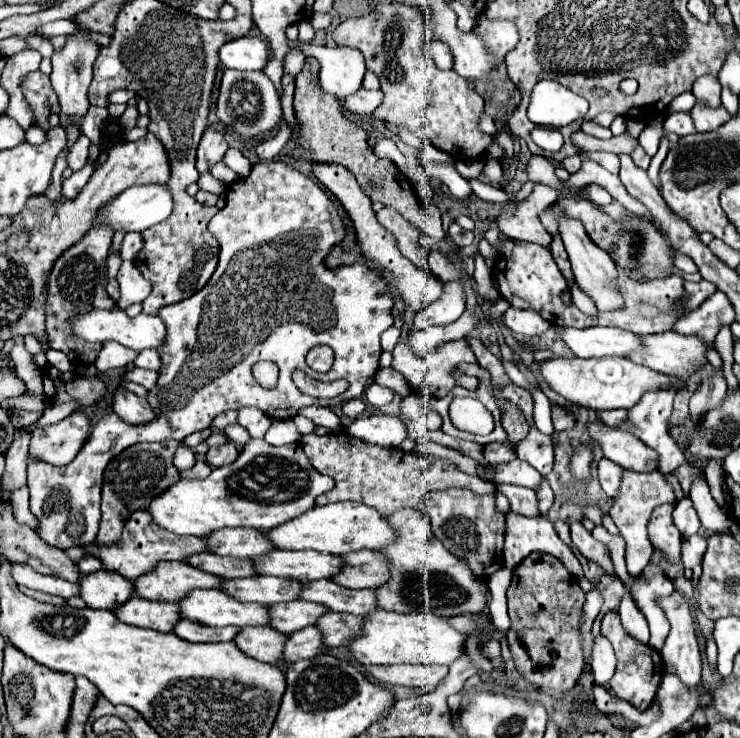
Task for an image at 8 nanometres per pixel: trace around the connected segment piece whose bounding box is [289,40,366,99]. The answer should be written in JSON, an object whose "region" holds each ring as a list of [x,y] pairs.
{"region":[[[290,41],[292,48],[300,47],[306,56],[313,56],[320,63],[318,83],[324,93],[344,99],[356,93],[364,79],[364,57],[358,49],[350,47],[326,47]]]}

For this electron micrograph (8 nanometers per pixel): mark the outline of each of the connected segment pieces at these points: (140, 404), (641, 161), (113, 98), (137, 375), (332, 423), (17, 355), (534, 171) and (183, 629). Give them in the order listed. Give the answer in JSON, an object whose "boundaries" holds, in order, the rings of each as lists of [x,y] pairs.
{"boundaries":[[[[120,387],[112,391],[112,403],[114,403],[114,413],[128,425],[146,425],[156,419],[156,413],[146,399],[122,391]]],[[[640,145],[634,147],[632,159],[634,159],[634,163],[636,163],[640,169],[648,169],[648,165],[650,165],[650,155],[646,155],[646,151],[644,151]]],[[[118,89],[118,91],[112,91],[112,93],[108,95],[108,105],[112,105],[112,103],[128,103],[132,97],[136,97],[134,91]]],[[[134,367],[126,373],[122,373],[122,379],[124,381],[132,381],[132,383],[138,383],[142,387],[146,387],[148,391],[156,385],[156,379],[158,379],[158,373],[156,371],[150,371],[150,369],[140,369],[140,367]]],[[[312,405],[312,407],[304,407],[302,411],[298,411],[298,415],[304,415],[308,419],[312,419],[316,425],[320,427],[328,427],[332,431],[336,431],[340,427],[340,419],[338,415],[328,409],[328,407],[320,407],[320,405]]],[[[16,337],[16,339],[14,339],[14,347],[12,347],[12,351],[10,351],[10,357],[12,357],[12,361],[16,363],[16,369],[14,369],[14,371],[16,371],[18,377],[24,381],[26,391],[28,391],[30,395],[42,395],[44,391],[42,391],[40,367],[36,367],[36,365],[32,363],[32,355],[24,349],[22,337]]],[[[532,155],[532,157],[528,159],[526,173],[528,173],[528,179],[534,181],[534,183],[544,183],[544,185],[560,187],[560,179],[554,175],[554,165],[552,165],[550,159],[546,159],[546,157]]],[[[182,619],[174,627],[174,633],[186,641],[192,641],[192,643],[214,643],[214,641],[234,641],[236,635],[240,633],[240,629],[238,627],[214,629],[208,625],[200,625],[200,623]]]]}

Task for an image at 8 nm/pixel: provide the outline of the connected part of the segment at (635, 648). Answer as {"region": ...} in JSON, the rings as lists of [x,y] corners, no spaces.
{"region":[[[606,613],[604,619],[602,619],[602,635],[610,639],[612,647],[614,647],[614,653],[618,657],[618,667],[616,667],[616,675],[612,677],[610,681],[610,689],[616,697],[632,703],[638,711],[646,711],[654,697],[656,697],[656,691],[658,691],[658,685],[662,681],[662,675],[664,675],[664,669],[662,669],[662,657],[648,645],[632,639],[622,623],[620,623],[620,617],[618,613]]]}

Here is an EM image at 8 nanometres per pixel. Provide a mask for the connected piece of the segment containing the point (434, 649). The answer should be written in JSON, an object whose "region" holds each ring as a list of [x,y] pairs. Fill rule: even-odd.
{"region":[[[376,609],[366,615],[362,635],[356,637],[350,645],[350,657],[362,665],[400,665],[400,663],[420,663],[420,665],[452,665],[458,657],[464,655],[466,635],[456,631],[446,619],[432,613],[390,613]]]}

